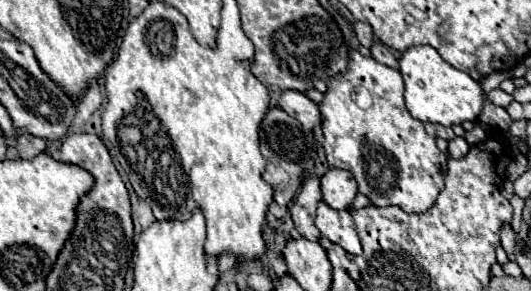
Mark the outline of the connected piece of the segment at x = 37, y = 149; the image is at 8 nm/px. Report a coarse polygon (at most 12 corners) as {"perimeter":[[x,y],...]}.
{"perimeter":[[19,135],[17,151],[21,159],[33,159],[43,153],[43,139]]}

